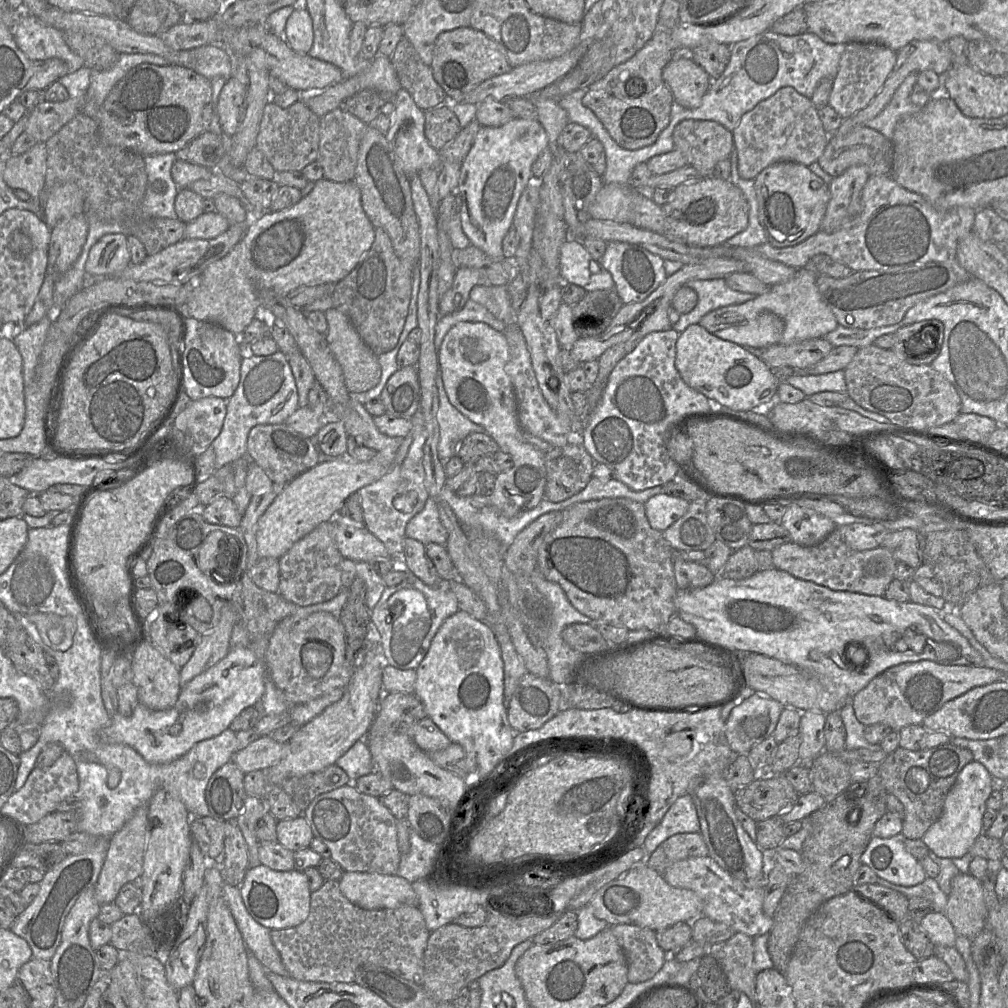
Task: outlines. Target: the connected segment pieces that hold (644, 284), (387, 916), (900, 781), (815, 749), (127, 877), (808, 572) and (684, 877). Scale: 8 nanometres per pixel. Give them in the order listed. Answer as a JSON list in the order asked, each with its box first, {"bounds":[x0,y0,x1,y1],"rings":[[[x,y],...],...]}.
[{"bounds":[601,242,668,304],"rings":[[[626,242],[607,243],[601,264],[612,275],[614,289],[623,304],[643,301],[668,277],[664,268],[664,259],[642,246]]]},{"bounds":[270,881,431,986],"rings":[[[325,881],[321,888],[310,896],[310,912],[307,919],[300,925],[288,929],[271,930],[270,937],[275,949],[278,951],[281,961],[287,970],[289,977],[302,982],[321,983],[354,983],[356,970],[362,965],[374,965],[387,969],[399,977],[411,981],[419,986],[423,985],[424,952],[431,932],[427,929],[423,915],[417,907],[402,905],[392,909],[365,910],[352,904],[340,891],[339,881]]]},{"bounds":[879,743,973,839],"rings":[[[949,743],[930,749],[911,751],[898,747],[888,754],[880,764],[879,776],[888,793],[893,794],[903,804],[902,837],[922,839],[927,830],[940,818],[947,794],[965,765],[973,759],[972,752]]]},{"bounds":[799,711,825,766],"rings":[[[821,711],[802,712],[799,734],[801,745],[799,749],[799,763],[808,766],[825,750],[825,717]]]},{"bounds":[94,803,149,905],"rings":[[[149,803],[137,808],[132,817],[110,839],[110,847],[99,878],[94,886],[100,905],[114,902],[120,889],[128,882],[138,882],[143,867],[144,852],[148,840]]]},{"bounds":[771,525,898,596],"rings":[[[837,525],[824,540],[813,546],[788,542],[773,549],[771,552],[774,568],[834,591],[884,596],[887,586],[895,578],[898,561],[885,547],[864,551],[851,549],[843,538],[843,526],[845,525]]]},{"bounds":[662,855,773,938],"rings":[[[708,855],[677,861],[666,868],[662,875],[671,886],[694,891],[703,902],[702,915],[728,925],[735,932],[754,938],[769,933],[773,926],[773,917],[763,911],[766,875],[743,882],[721,868]]]}]

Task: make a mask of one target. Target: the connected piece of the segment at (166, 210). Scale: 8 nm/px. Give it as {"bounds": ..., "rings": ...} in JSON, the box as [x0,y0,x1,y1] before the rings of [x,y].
{"bounds":[142,152,180,219],"rings":[[[173,152],[144,156],[148,176],[142,202],[144,215],[178,219],[174,204],[180,189],[171,176],[171,168],[176,160],[176,153]]]}

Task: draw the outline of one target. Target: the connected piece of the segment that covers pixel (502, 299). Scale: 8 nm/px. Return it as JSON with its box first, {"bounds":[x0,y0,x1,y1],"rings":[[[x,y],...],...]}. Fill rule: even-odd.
{"bounds":[469,286,516,325],"rings":[[[474,286],[469,299],[486,307],[497,319],[505,325],[516,323],[508,294],[507,286]]]}

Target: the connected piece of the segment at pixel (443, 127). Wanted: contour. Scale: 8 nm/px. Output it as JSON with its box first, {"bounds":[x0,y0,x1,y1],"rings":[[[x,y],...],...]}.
{"bounds":[425,102,461,151],"rings":[[[450,102],[425,111],[425,137],[437,151],[451,143],[461,129]]]}

